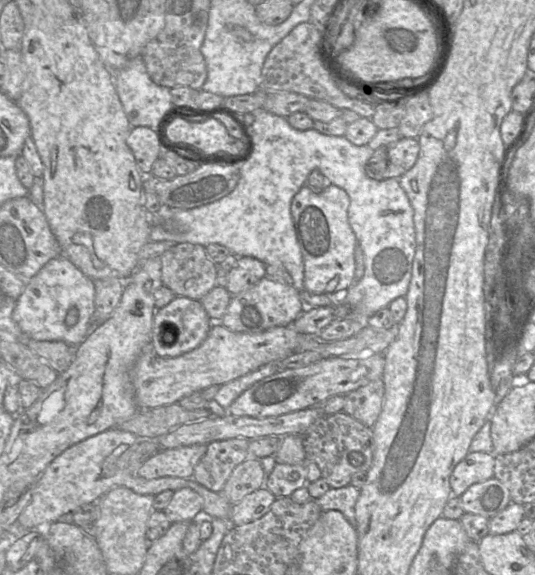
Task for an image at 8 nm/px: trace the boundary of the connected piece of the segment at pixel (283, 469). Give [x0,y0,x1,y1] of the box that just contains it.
[265,463,307,497]

